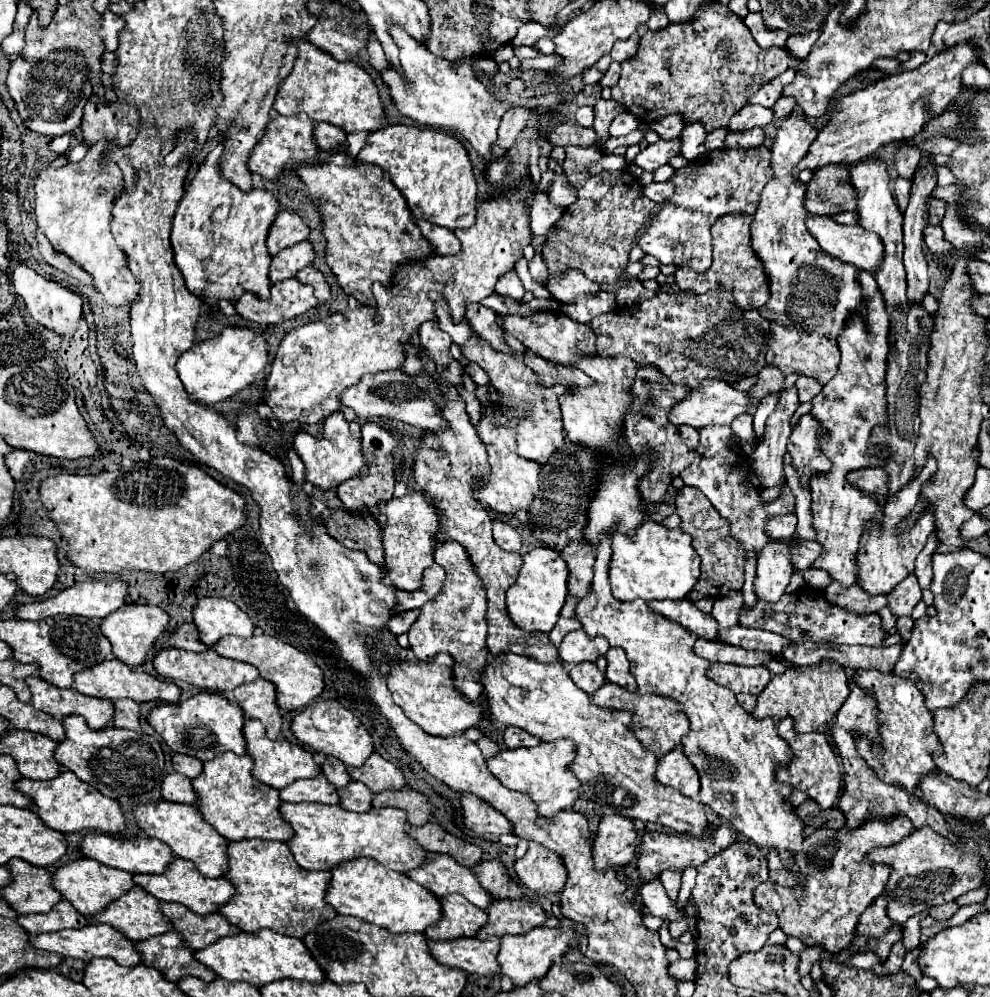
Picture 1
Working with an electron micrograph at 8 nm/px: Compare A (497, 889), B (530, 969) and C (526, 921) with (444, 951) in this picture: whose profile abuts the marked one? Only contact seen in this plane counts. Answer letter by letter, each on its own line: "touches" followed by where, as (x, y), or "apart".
A: apart
B: touches (496, 956)
C: touches (486, 936)

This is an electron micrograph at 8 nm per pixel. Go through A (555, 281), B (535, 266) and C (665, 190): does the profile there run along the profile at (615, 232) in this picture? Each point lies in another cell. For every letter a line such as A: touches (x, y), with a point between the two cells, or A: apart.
A: touches (581, 272)
B: touches (545, 263)
C: touches (648, 198)

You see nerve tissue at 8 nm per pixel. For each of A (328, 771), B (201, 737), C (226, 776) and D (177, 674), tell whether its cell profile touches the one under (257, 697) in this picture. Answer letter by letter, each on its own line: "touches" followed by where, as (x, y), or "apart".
A: apart
B: touches (241, 709)
C: apart
D: touches (245, 683)

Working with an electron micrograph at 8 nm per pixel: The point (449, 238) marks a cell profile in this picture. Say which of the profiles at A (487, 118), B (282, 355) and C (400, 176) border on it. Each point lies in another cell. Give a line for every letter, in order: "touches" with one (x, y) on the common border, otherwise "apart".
A: apart
B: touches (452, 254)
C: touches (444, 227)

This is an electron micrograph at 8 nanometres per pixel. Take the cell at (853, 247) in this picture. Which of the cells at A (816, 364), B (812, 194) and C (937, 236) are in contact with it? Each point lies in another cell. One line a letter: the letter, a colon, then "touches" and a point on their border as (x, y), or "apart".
A: touches (823, 249)
B: touches (821, 215)
C: apart

